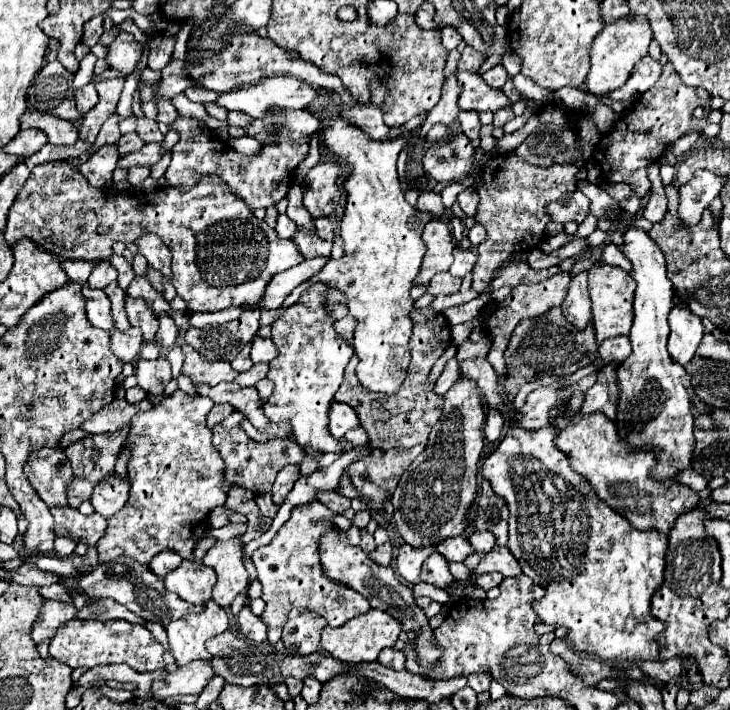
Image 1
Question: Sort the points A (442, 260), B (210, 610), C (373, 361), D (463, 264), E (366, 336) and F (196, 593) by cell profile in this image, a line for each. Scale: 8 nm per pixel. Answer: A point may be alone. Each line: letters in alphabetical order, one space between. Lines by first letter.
A
B
C E
D
F

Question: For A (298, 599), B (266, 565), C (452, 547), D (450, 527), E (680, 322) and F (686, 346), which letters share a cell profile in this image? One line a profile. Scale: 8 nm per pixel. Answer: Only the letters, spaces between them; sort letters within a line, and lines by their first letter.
A B
C
D
E F

